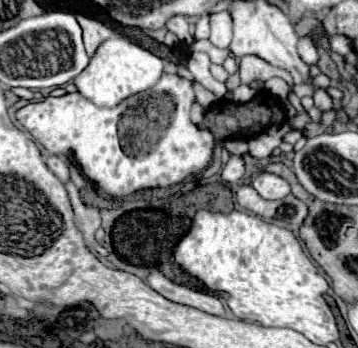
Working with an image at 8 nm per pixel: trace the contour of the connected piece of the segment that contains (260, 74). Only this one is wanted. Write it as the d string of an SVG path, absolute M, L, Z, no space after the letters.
M245 55L239 61L239 73L241 73L241 83L253 83L253 81L267 81L271 77L283 77L289 81L289 85L293 85L289 73L285 73L283 69L273 67L271 63L263 61L257 55Z

